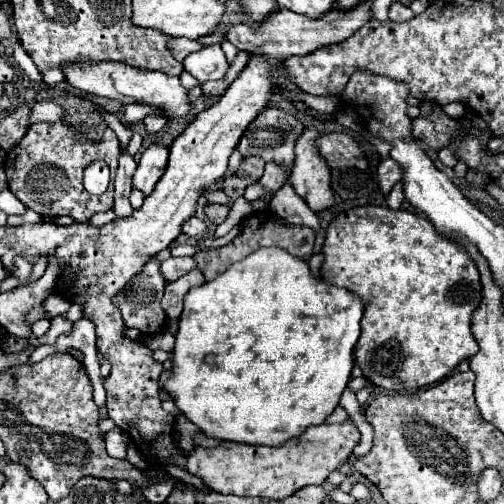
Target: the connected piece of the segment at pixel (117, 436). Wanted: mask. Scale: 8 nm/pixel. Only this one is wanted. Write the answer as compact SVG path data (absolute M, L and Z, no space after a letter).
M114 427L108 435L106 435L106 451L114 457L114 459L126 459L126 447L128 447L128 437Z

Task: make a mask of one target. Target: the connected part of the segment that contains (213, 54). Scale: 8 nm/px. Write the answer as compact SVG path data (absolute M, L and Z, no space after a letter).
M220 43L202 47L200 51L190 53L184 59L184 71L188 71L200 83L222 79L226 75L226 67L228 67L228 61Z

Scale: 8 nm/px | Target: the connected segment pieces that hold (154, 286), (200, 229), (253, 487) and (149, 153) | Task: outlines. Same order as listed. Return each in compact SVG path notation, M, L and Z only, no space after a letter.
M150 257L146 267L114 297L114 305L120 309L126 327L134 327L144 335L156 335L164 329L166 315L160 307L164 287L160 261Z
M188 219L182 227L182 233L186 233L188 237L204 237L208 233L208 225L202 221L202 219Z
M344 421L338 425L316 425L310 427L298 439L290 439L278 447L244 445L244 443L220 443L218 447L204 449L194 447L186 457L186 471L200 477L208 489L216 493L232 493L238 497L264 497L264 499L286 499L306 485L322 485L324 479L346 463L352 449L360 441L360 433L354 423Z
M156 143L150 145L140 157L132 187L142 191L144 195L150 195L150 191L154 191L154 183L158 183L158 179L162 177L166 163L168 163L168 149Z

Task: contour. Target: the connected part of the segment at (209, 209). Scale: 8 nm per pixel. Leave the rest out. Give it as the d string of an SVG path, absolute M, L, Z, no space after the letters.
M206 203L204 207L204 213L206 213L206 219L214 225L220 225L228 213L230 213L230 205L214 205L214 203Z

